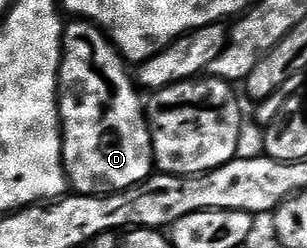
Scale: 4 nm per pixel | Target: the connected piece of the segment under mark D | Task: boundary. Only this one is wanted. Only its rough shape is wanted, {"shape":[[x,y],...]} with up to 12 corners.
{"shape":[[98,25],[63,29],[67,182],[112,195],[153,174],[145,103]]}

